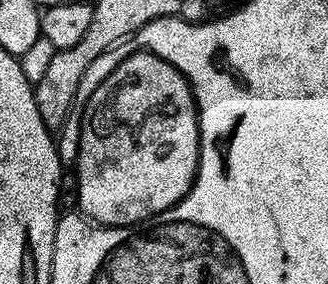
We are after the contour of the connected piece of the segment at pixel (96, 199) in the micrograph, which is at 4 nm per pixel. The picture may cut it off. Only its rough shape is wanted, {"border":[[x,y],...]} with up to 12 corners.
{"border":[[135,53],[80,120],[79,212],[131,227],[199,166],[188,78]]}

